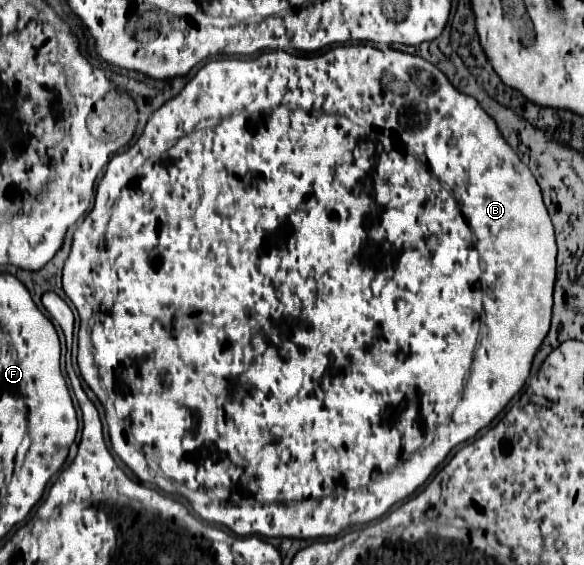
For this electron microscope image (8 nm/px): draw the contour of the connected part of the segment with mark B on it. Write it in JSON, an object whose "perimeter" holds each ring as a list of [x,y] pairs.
{"perimeter":[[[344,45],[344,47],[332,47],[332,49],[328,49],[328,51],[324,51],[324,53],[318,53],[318,55],[292,55],[292,53],[286,53],[286,51],[268,51],[268,53],[260,53],[260,55],[258,55],[258,57],[252,57],[252,59],[218,59],[218,61],[210,61],[210,63],[206,63],[206,65],[204,65],[204,67],[202,67],[202,69],[200,69],[200,71],[198,71],[198,73],[196,73],[196,77],[194,77],[194,79],[190,79],[190,81],[188,81],[188,83],[186,83],[186,87],[184,87],[184,89],[182,89],[182,91],[180,91],[180,93],[178,93],[178,95],[176,95],[176,97],[174,97],[174,99],[170,99],[170,101],[166,101],[166,103],[164,103],[164,105],[162,105],[162,107],[160,107],[160,109],[158,109],[158,111],[154,111],[154,113],[152,113],[152,115],[150,115],[150,119],[148,119],[148,123],[146,123],[146,127],[144,127],[144,131],[142,131],[142,135],[140,135],[140,137],[138,137],[138,141],[136,141],[136,143],[134,143],[134,147],[128,147],[128,149],[126,149],[126,151],[122,151],[122,153],[118,153],[118,155],[114,155],[114,157],[112,157],[112,161],[110,161],[110,163],[108,163],[108,167],[106,167],[106,173],[104,173],[104,177],[102,177],[102,179],[100,179],[100,183],[98,183],[98,187],[96,187],[96,201],[94,201],[94,207],[92,207],[92,211],[90,211],[90,213],[88,213],[88,215],[86,215],[86,217],[84,217],[84,221],[82,221],[82,223],[80,223],[80,225],[78,225],[78,227],[76,227],[76,231],[74,231],[74,237],[72,237],[72,249],[70,249],[70,255],[68,255],[68,259],[66,259],[66,263],[64,263],[64,271],[62,271],[62,289],[64,289],[64,293],[66,293],[66,295],[68,295],[68,299],[70,299],[70,301],[72,301],[72,303],[74,303],[74,305],[76,305],[76,309],[78,309],[78,315],[80,315],[80,321],[82,321],[82,323],[80,323],[80,333],[78,333],[78,359],[80,359],[80,361],[78,361],[78,365],[80,365],[80,371],[82,371],[82,367],[88,367],[88,373],[84,373],[84,371],[82,371],[82,377],[84,377],[84,381],[86,381],[86,383],[88,383],[88,387],[90,387],[90,389],[92,389],[92,391],[94,391],[94,393],[96,393],[96,397],[98,397],[98,399],[100,399],[100,403],[102,403],[102,405],[104,405],[104,409],[106,409],[106,423],[108,423],[108,433],[110,433],[110,443],[112,443],[112,450],[113,450],[113,452],[114,452],[114,453],[116,453],[116,455],[118,455],[118,457],[120,457],[120,459],[122,459],[122,461],[124,461],[124,463],[126,463],[126,467],[128,467],[128,469],[130,469],[130,471],[132,471],[132,473],[134,473],[134,475],[136,475],[136,477],[138,477],[138,479],[140,479],[140,481],[142,481],[142,483],[150,483],[150,485],[154,485],[154,487],[158,487],[158,489],[162,489],[162,491],[166,491],[166,493],[170,493],[170,495],[174,495],[174,493],[178,493],[178,495],[182,495],[182,497],[186,497],[186,499],[188,499],[188,501],[190,501],[190,505],[192,505],[192,507],[194,507],[194,511],[196,511],[196,515],[200,515],[200,517],[202,517],[202,519],[204,519],[204,521],[208,521],[208,523],[216,523],[216,525],[224,525],[224,527],[228,527],[228,529],[230,529],[230,531],[234,531],[234,533],[236,533],[236,535],[242,535],[242,537],[246,537],[246,535],[262,535],[262,537],[292,537],[292,539],[318,539],[318,537],[336,537],[336,535],[338,535],[338,533],[340,533],[340,531],[344,531],[344,529],[346,529],[346,527],[352,527],[352,525],[364,525],[364,523],[370,523],[370,521],[374,521],[374,519],[378,519],[378,517],[382,517],[382,515],[384,515],[384,513],[386,513],[386,511],[388,511],[388,509],[390,509],[390,507],[392,507],[392,505],[396,505],[396,503],[400,503],[400,501],[404,501],[404,499],[406,499],[406,497],[410,497],[410,495],[412,495],[412,493],[414,493],[414,491],[416,491],[416,489],[418,489],[418,487],[420,487],[420,485],[424,485],[424,483],[426,483],[426,479],[428,479],[428,477],[430,477],[430,475],[432,475],[432,473],[434,473],[434,469],[436,469],[436,467],[438,467],[438,465],[440,465],[440,463],[442,463],[442,461],[444,461],[444,459],[446,459],[446,455],[448,455],[448,453],[450,453],[450,451],[452,451],[452,449],[454,449],[454,447],[456,447],[456,445],[460,445],[460,443],[464,443],[464,441],[468,441],[468,439],[472,439],[472,437],[474,437],[474,435],[476,435],[476,433],[478,433],[478,431],[480,431],[480,429],[484,429],[484,427],[486,427],[486,425],[490,425],[490,423],[492,423],[492,419],[494,419],[494,417],[496,417],[496,415],[498,415],[498,413],[500,413],[500,411],[502,411],[502,409],[504,409],[504,407],[506,407],[506,405],[508,405],[508,401],[510,401],[510,399],[512,399],[512,397],[514,397],[514,395],[516,395],[516,393],[518,393],[518,391],[520,391],[520,389],[522,389],[522,385],[524,385],[524,381],[526,381],[526,379],[528,379],[528,373],[530,373],[530,365],[532,365],[532,359],[534,359],[534,355],[536,355],[536,351],[538,351],[538,347],[540,347],[540,343],[542,343],[542,339],[544,339],[544,337],[546,337],[546,333],[548,333],[548,329],[550,329],[550,315],[552,315],[552,287],[554,287],[554,277],[556,277],[556,243],[554,243],[554,233],[552,233],[552,223],[550,223],[550,217],[548,217],[548,211],[546,211],[546,207],[544,207],[544,201],[542,201],[542,193],[540,193],[540,187],[538,187],[538,183],[536,183],[536,179],[534,179],[534,177],[532,177],[532,175],[530,175],[530,169],[528,169],[528,167],[526,167],[526,165],[524,165],[524,163],[522,163],[522,161],[520,161],[520,159],[518,159],[518,155],[516,155],[516,153],[514,153],[514,151],[512,151],[512,149],[510,149],[510,145],[508,145],[508,143],[506,143],[506,141],[504,141],[504,139],[502,139],[502,135],[500,135],[500,131],[498,131],[498,127],[496,127],[496,123],[494,123],[494,121],[492,121],[492,119],[490,119],[490,117],[488,117],[488,115],[486,115],[486,113],[484,113],[484,109],[482,109],[482,107],[480,107],[480,105],[478,105],[478,101],[476,101],[476,99],[474,99],[474,97],[468,97],[468,95],[464,95],[464,93],[460,93],[460,91],[456,91],[456,89],[454,89],[454,87],[452,87],[452,83],[450,83],[450,81],[448,81],[448,79],[446,79],[446,77],[444,77],[444,73],[442,73],[442,71],[440,71],[440,69],[438,69],[438,67],[434,67],[434,65],[432,65],[432,63],[428,63],[428,61],[424,61],[424,59],[422,59],[422,57],[416,57],[416,55],[408,55],[408,53],[400,53],[400,51],[394,51],[394,49],[386,49],[386,51],[382,51],[382,49],[376,49],[376,47],[370,47],[370,45]]]}

